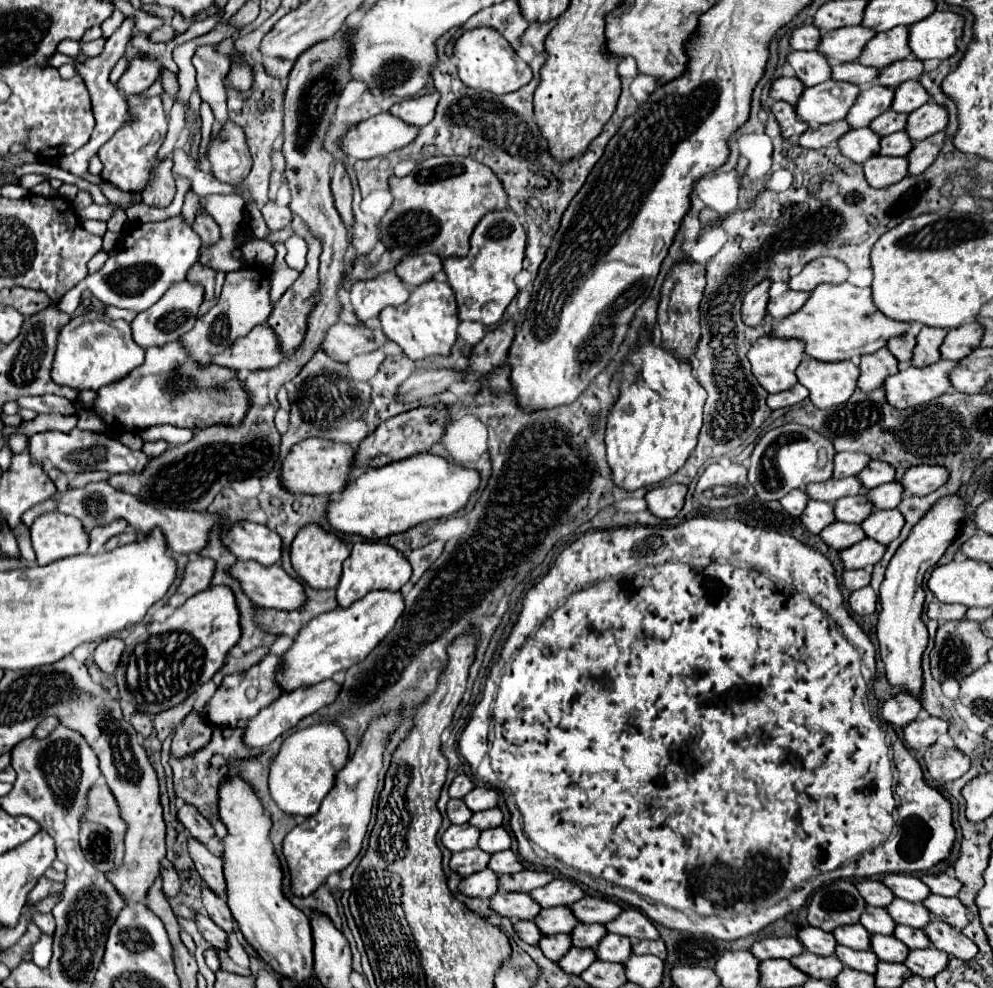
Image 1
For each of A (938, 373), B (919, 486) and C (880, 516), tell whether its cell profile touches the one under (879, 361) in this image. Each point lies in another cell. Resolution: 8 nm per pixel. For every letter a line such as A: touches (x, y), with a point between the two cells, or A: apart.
A: touches (891, 375)
B: apart
C: apart

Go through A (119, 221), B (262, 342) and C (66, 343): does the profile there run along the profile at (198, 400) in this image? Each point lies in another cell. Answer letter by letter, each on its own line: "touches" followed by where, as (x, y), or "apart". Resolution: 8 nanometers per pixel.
A: apart
B: touches (224, 367)
C: touches (126, 374)

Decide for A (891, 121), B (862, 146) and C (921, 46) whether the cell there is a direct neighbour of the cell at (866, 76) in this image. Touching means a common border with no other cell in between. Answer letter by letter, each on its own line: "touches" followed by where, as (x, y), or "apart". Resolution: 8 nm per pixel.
A: apart
B: apart
C: apart

